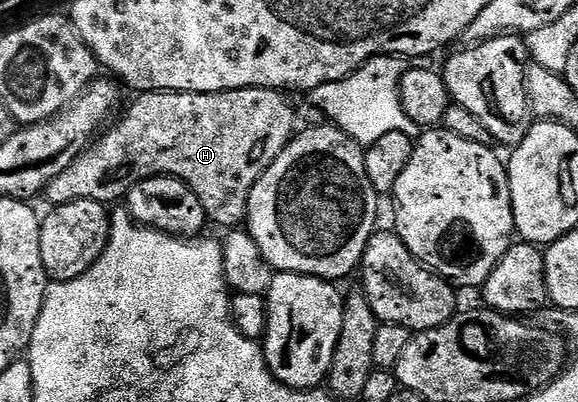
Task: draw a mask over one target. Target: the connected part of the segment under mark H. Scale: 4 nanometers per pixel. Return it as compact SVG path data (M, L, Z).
M230 89L229 91L221 91L220 93L169 93L166 91L156 91L154 93L138 94L134 98L136 101L128 107L127 114L107 134L104 132L72 165L65 167L65 171L61 171L61 175L57 175L57 179L53 179L53 183L47 185L45 198L47 197L48 206L54 207L64 205L65 203L73 203L74 201L122 202L129 190L145 179L149 179L150 177L176 177L184 181L191 188L193 195L197 195L197 199L201 199L201 207L205 207L208 222L212 226L224 225L224 230L234 230L246 222L249 195L253 191L257 179L261 179L261 175L271 166L273 159L277 159L277 155L281 155L281 151L285 151L285 147L297 132L297 126L295 126L295 109L287 102L287 97L288 94L286 92L278 89Z

